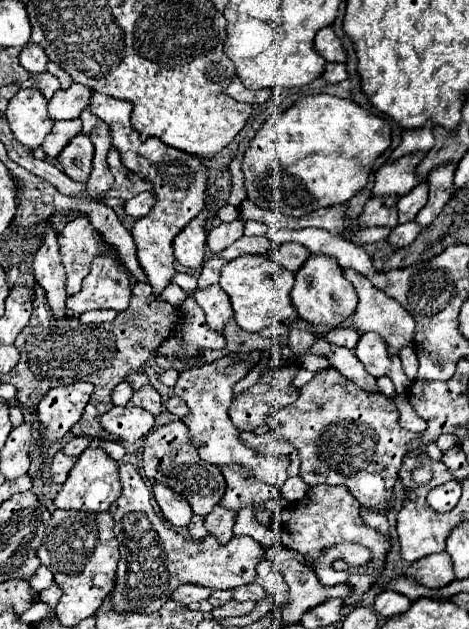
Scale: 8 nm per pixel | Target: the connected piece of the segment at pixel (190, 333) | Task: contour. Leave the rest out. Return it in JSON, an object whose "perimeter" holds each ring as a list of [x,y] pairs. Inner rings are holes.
{"perimeter":[[[189,295],[187,301],[179,307],[183,315],[181,323],[181,335],[173,337],[163,343],[159,349],[165,357],[195,357],[201,353],[201,349],[223,349],[225,347],[225,337],[209,329],[205,323],[205,315],[201,313],[201,307],[193,301]]]}

